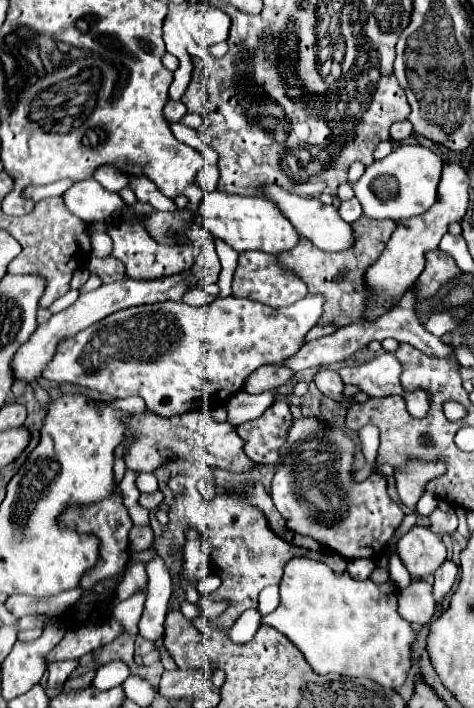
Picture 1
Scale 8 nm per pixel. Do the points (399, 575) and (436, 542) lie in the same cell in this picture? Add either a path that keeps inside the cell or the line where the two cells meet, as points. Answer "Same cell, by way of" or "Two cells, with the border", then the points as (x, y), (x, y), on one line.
Two cells, with the border (396, 552), (398, 552), (404, 566), (410, 572), (412, 579)

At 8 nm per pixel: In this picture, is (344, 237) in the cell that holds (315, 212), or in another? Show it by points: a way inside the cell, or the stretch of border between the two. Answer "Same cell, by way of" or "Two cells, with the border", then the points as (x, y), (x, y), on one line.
Same cell, by way of (327, 229)

